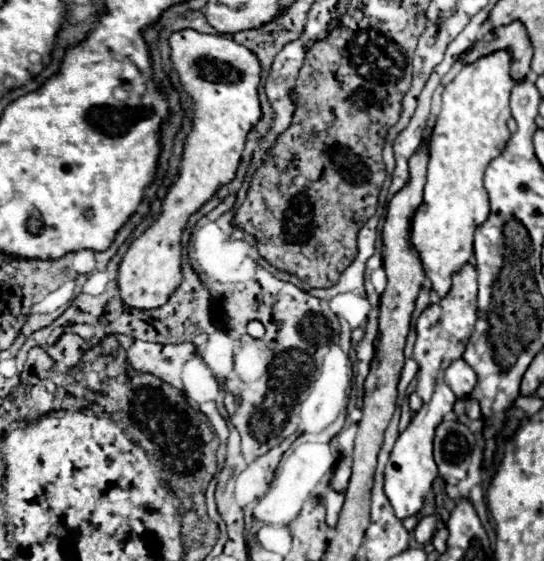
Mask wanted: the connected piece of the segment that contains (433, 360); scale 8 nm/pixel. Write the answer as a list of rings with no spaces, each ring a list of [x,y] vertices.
[[[465,264],[455,276],[451,276],[453,286],[445,298],[441,298],[435,306],[429,306],[417,320],[417,342],[413,350],[413,358],[419,364],[417,372],[417,396],[423,400],[421,410],[411,420],[409,428],[399,436],[391,458],[385,466],[385,494],[395,508],[397,518],[407,518],[417,514],[423,506],[423,498],[431,490],[433,480],[437,478],[437,464],[433,460],[433,438],[435,428],[445,420],[447,414],[453,412],[455,394],[443,382],[445,368],[463,356],[469,336],[473,332],[473,324],[477,320],[477,270],[473,264]]]

